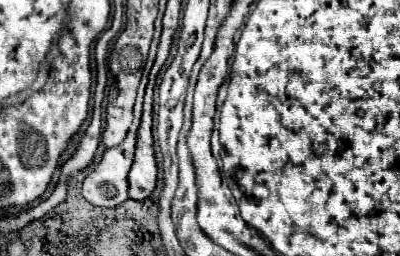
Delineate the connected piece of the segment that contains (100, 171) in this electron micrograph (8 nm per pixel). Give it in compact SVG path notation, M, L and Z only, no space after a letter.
M137 99L135 105L135 121L127 133L127 139L103 153L101 163L93 173L89 173L83 181L83 197L97 207L117 207L129 199L129 181L127 173L133 163L135 143L137 143L137 129L141 123L141 103Z

